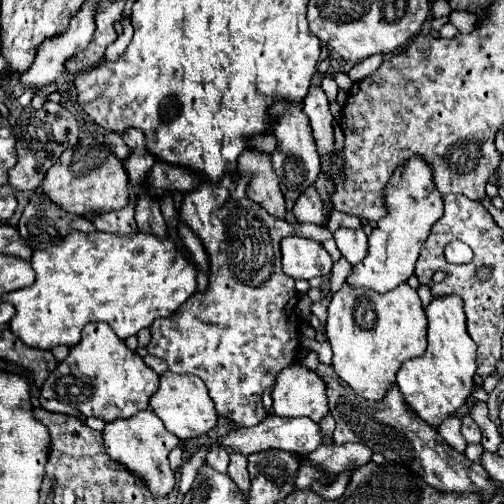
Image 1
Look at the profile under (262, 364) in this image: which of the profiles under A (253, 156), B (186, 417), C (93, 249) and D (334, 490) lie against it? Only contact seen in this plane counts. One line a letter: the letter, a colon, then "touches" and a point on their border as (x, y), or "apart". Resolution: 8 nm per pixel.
A: touches (263, 207)
B: touches (203, 383)
C: touches (174, 311)
D: apart

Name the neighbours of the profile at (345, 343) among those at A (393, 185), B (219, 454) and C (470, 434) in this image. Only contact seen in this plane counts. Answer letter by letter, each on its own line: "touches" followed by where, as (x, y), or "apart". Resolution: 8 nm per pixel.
A: touches (372, 289)
B: apart
C: apart

